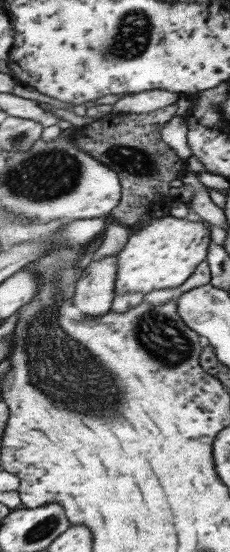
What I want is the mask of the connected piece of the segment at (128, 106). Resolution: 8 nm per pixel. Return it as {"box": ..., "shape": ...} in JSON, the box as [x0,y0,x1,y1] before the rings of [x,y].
{"box":[113,90,183,114],"shape":[[[150,90],[138,94],[126,95],[113,104],[113,114],[142,114],[154,112],[160,108],[177,102],[183,94],[168,92],[168,90]]]}

